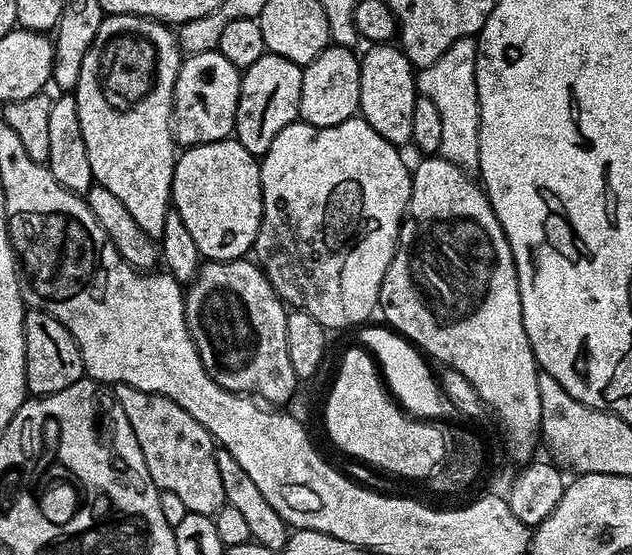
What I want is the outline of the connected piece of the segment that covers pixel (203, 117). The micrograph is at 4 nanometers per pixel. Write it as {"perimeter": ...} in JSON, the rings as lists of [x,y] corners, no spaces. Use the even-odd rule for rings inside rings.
{"perimeter":[[[217,50],[193,53],[182,59],[173,93],[173,136],[178,147],[219,142],[234,133],[241,76],[240,67]]]}

